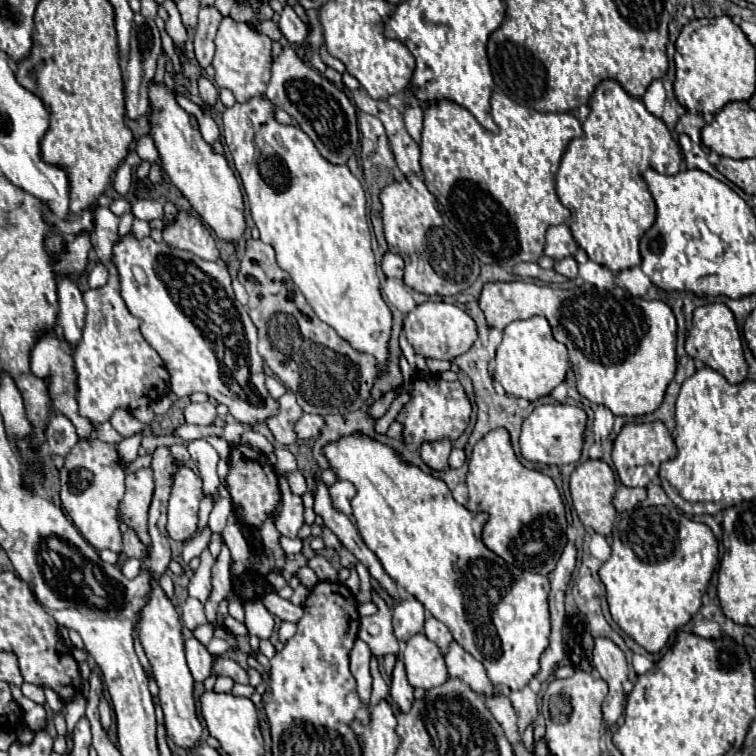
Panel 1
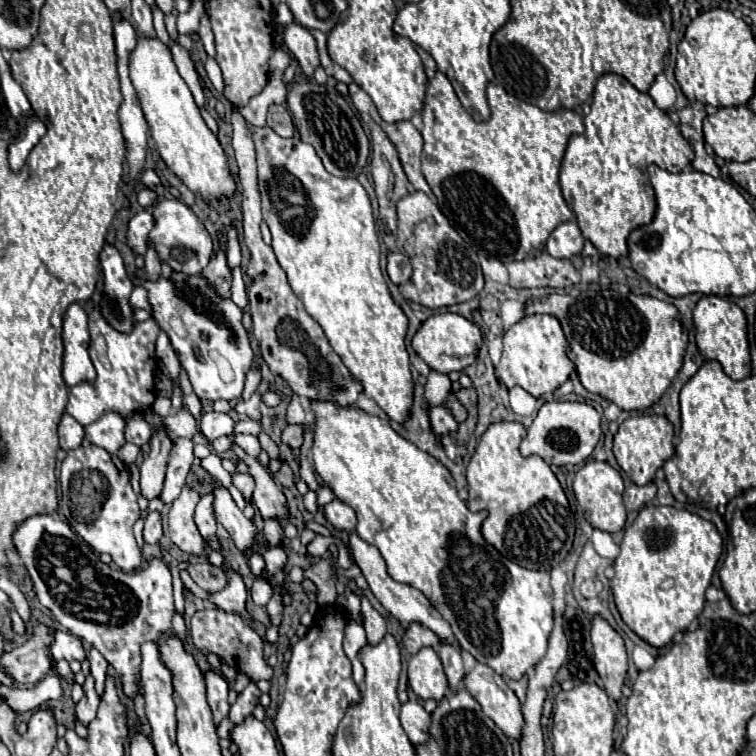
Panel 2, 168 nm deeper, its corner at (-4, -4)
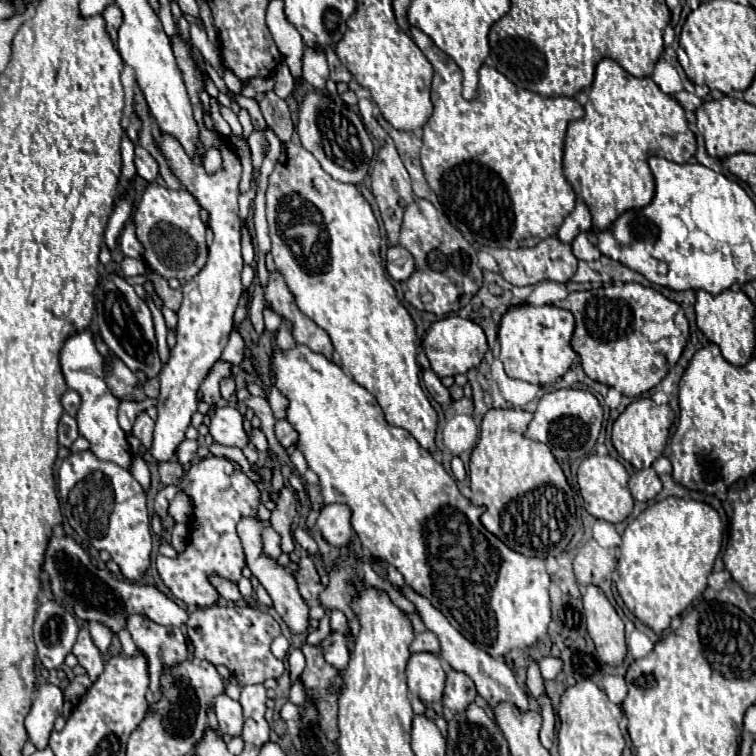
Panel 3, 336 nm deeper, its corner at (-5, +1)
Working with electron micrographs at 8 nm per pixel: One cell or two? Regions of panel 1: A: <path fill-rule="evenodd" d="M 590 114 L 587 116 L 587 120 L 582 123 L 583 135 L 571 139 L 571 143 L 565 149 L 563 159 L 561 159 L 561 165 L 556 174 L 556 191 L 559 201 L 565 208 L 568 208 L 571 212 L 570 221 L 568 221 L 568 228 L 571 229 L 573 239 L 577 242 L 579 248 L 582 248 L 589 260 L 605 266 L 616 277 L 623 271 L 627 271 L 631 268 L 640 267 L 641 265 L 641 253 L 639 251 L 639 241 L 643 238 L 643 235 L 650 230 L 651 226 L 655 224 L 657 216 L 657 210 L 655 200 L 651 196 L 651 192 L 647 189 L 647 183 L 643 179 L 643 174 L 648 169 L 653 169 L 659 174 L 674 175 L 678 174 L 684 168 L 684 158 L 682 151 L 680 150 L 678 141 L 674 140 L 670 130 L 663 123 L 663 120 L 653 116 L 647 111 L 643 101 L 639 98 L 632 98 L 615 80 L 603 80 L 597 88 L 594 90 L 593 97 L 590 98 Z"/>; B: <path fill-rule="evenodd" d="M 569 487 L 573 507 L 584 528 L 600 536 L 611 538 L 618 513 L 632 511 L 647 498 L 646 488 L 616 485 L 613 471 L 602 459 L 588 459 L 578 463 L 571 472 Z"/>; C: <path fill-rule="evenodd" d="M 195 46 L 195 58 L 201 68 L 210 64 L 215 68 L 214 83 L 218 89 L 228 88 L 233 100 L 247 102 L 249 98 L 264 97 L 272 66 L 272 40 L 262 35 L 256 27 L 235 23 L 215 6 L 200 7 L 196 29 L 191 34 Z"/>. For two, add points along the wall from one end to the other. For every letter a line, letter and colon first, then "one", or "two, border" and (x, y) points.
A: one
B: two, border (618, 485), (611, 498), (611, 503), (618, 512)
C: two, border (224, 17), (219, 23), (213, 38), (214, 52), (211, 60), (212, 63)

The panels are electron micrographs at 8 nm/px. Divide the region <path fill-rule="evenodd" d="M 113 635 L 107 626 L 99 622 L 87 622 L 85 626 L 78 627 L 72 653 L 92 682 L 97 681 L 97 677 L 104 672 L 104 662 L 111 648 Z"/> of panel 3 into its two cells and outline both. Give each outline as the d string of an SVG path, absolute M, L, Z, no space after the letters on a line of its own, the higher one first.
M87 622L85 623L85 627L88 629L88 632L90 632L94 646L100 650L100 654L103 655L103 657L107 657L114 634L111 630L107 629L107 626L101 625L99 622Z
M85 626L78 627L78 636L75 645L72 646L72 653L78 660L78 664L86 670L90 681L97 681L97 677L104 672L106 657L103 657L100 650L94 646L90 632Z

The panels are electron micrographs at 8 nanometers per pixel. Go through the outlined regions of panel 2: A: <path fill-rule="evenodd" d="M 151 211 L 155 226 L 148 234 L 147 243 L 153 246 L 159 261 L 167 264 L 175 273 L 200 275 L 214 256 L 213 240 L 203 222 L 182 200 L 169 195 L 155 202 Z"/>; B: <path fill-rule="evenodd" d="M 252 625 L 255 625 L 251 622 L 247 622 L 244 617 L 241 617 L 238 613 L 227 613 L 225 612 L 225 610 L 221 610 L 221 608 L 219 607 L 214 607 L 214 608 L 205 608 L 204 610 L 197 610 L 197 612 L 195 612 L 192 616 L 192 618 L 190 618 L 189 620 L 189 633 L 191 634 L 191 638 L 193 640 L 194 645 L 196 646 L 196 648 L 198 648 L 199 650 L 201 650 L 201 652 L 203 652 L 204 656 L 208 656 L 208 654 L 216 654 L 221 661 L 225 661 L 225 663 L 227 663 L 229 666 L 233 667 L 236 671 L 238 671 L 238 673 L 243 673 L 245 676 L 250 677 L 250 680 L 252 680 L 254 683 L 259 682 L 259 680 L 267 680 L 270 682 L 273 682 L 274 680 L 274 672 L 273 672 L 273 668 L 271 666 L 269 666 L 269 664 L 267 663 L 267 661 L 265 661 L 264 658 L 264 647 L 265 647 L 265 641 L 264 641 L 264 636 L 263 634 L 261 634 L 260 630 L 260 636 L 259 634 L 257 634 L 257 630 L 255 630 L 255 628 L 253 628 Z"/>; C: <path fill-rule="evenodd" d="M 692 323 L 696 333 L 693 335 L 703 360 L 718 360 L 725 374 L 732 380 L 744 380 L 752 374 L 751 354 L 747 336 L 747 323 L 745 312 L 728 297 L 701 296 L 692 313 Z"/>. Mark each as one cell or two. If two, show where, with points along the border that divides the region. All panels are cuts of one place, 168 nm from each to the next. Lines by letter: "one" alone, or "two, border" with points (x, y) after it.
A: one
B: one
C: one

